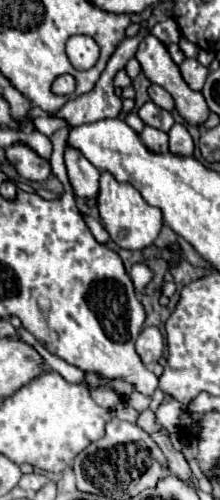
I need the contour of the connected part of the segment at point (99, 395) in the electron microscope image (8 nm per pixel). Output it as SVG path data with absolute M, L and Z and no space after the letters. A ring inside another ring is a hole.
M84 373L84 385L92 393L92 399L104 409L112 409L122 401L122 397L114 389L108 387L110 381L112 379L106 379L106 377L98 375L98 373Z

